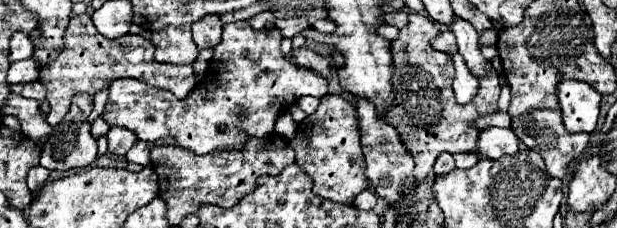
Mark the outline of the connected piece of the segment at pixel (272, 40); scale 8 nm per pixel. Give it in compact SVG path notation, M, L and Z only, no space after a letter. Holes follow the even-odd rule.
M235 21L229 25L223 25L223 39L215 47L213 61L209 65L209 73L205 77L217 77L217 87L213 91L205 91L203 87L197 87L193 93L189 93L187 99L177 99L169 91L161 91L155 87L149 87L137 79L117 79L109 87L109 101L103 111L103 119L109 127L123 127L135 133L139 141L157 141L161 137L175 137L177 147L195 151L197 155L207 155L213 151L235 151L241 149L247 141L247 137L265 137L273 133L277 115L285 113L299 97L303 95L321 95L321 79L305 67L297 67L289 63L279 45L281 45L281 33L279 29L271 31L253 31L249 21ZM247 109L245 115L241 111Z

